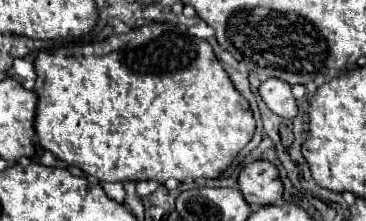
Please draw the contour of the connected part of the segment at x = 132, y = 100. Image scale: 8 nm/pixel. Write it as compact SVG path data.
M144 24L140 28L132 28L126 34L114 34L102 42L92 42L92 44L80 44L80 46L62 46L56 50L42 50L34 62L36 68L36 88L34 92L38 94L38 114L36 114L36 136L42 148L46 148L48 152L52 152L58 160L66 162L68 166L76 166L82 172L86 172L88 176L98 178L100 182L140 182L140 180L156 180L160 184L164 184L168 178L176 178L176 180L198 180L198 178L218 178L226 168L230 168L230 164L234 162L234 158L238 156L238 152L254 138L256 132L256 120L252 114L252 108L248 104L248 100L236 90L236 86L232 84L228 72L222 68L220 60L216 58L212 46L206 40L200 40L192 34L188 34L188 30L184 26L174 26L174 24Z

